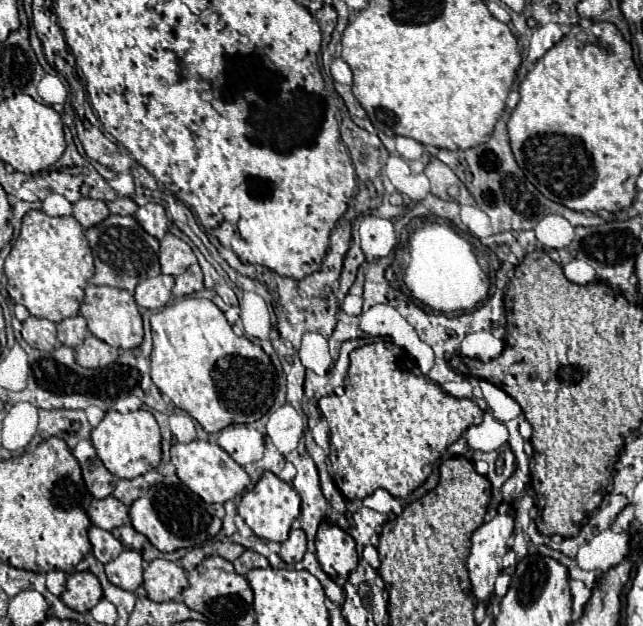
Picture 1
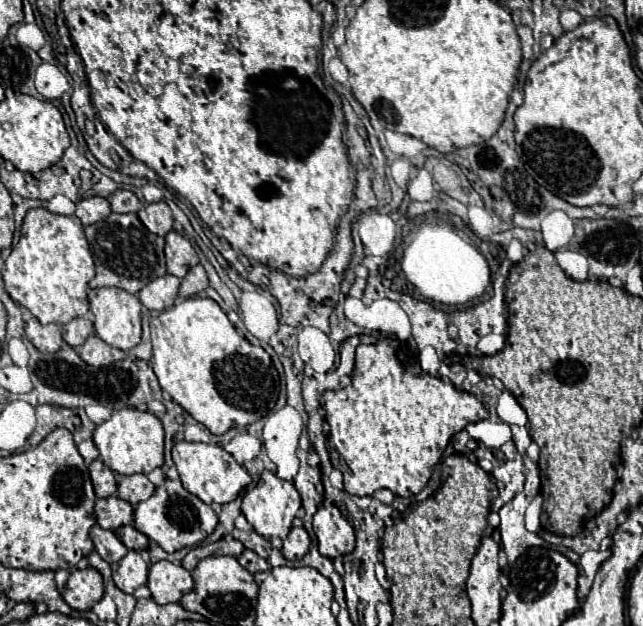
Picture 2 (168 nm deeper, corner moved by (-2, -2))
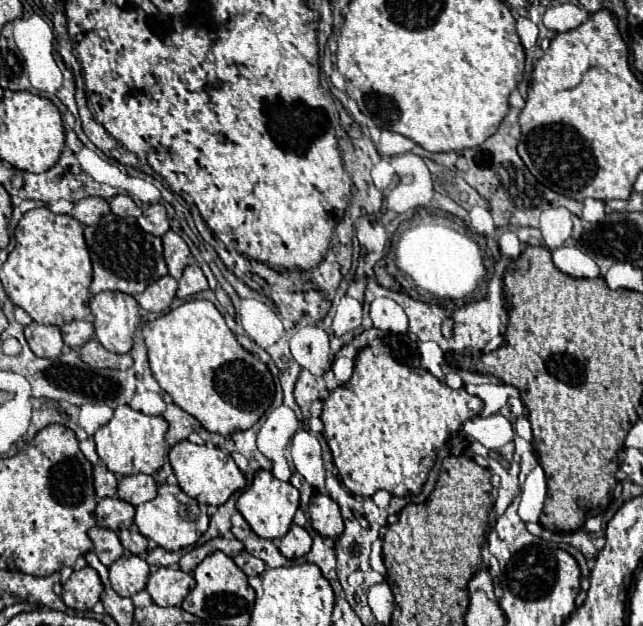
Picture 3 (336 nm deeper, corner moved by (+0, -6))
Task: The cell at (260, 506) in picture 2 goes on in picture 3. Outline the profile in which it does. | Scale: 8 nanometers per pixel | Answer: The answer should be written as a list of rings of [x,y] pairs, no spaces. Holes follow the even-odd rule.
[[[258,470],[254,476],[254,482],[250,488],[242,490],[242,494],[236,500],[238,512],[246,518],[250,528],[260,536],[260,538],[282,538],[294,518],[294,512],[298,510],[300,504],[300,494],[290,482],[280,482],[278,478],[272,476],[268,470]]]

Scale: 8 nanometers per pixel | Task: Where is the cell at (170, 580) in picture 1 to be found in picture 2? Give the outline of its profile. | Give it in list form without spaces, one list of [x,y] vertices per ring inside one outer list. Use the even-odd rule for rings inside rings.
[[[160,560],[150,566],[148,574],[148,588],[152,592],[152,598],[158,604],[170,604],[180,602],[184,594],[192,590],[194,582],[186,568],[176,566],[168,560]]]

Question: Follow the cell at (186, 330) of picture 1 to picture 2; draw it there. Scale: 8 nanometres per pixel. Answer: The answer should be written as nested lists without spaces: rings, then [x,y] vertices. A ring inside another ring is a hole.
[[[186,298],[184,302],[164,310],[156,318],[152,318],[150,320],[150,332],[152,332],[152,368],[154,368],[154,374],[156,374],[162,390],[168,392],[176,404],[180,404],[196,422],[204,424],[212,434],[224,434],[234,426],[250,426],[274,410],[274,404],[276,404],[278,392],[280,392],[280,382],[278,382],[278,372],[276,372],[270,356],[266,354],[266,350],[262,346],[252,346],[244,336],[240,336],[236,332],[236,328],[230,324],[228,316],[222,312],[222,308],[214,300],[210,300],[210,298]]]

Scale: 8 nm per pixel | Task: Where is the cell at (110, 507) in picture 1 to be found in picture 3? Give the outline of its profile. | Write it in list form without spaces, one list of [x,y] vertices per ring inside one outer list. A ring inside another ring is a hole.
[[[102,498],[96,506],[96,516],[98,516],[98,524],[102,528],[108,528],[108,530],[124,530],[124,528],[130,528],[132,522],[134,522],[134,514],[136,514],[136,508],[120,498]]]

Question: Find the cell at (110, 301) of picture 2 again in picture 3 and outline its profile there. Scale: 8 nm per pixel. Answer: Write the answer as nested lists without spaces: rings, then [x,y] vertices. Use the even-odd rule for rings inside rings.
[[[100,292],[90,298],[98,342],[116,354],[132,350],[132,336],[140,322],[138,302],[124,292]]]

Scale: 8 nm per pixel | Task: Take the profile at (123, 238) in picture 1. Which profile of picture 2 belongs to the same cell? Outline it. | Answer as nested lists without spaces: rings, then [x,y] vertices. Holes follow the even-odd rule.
[[[110,214],[108,218],[86,226],[86,238],[96,262],[96,276],[92,278],[90,288],[116,286],[132,294],[150,280],[166,274],[164,238],[150,234],[136,214]]]

